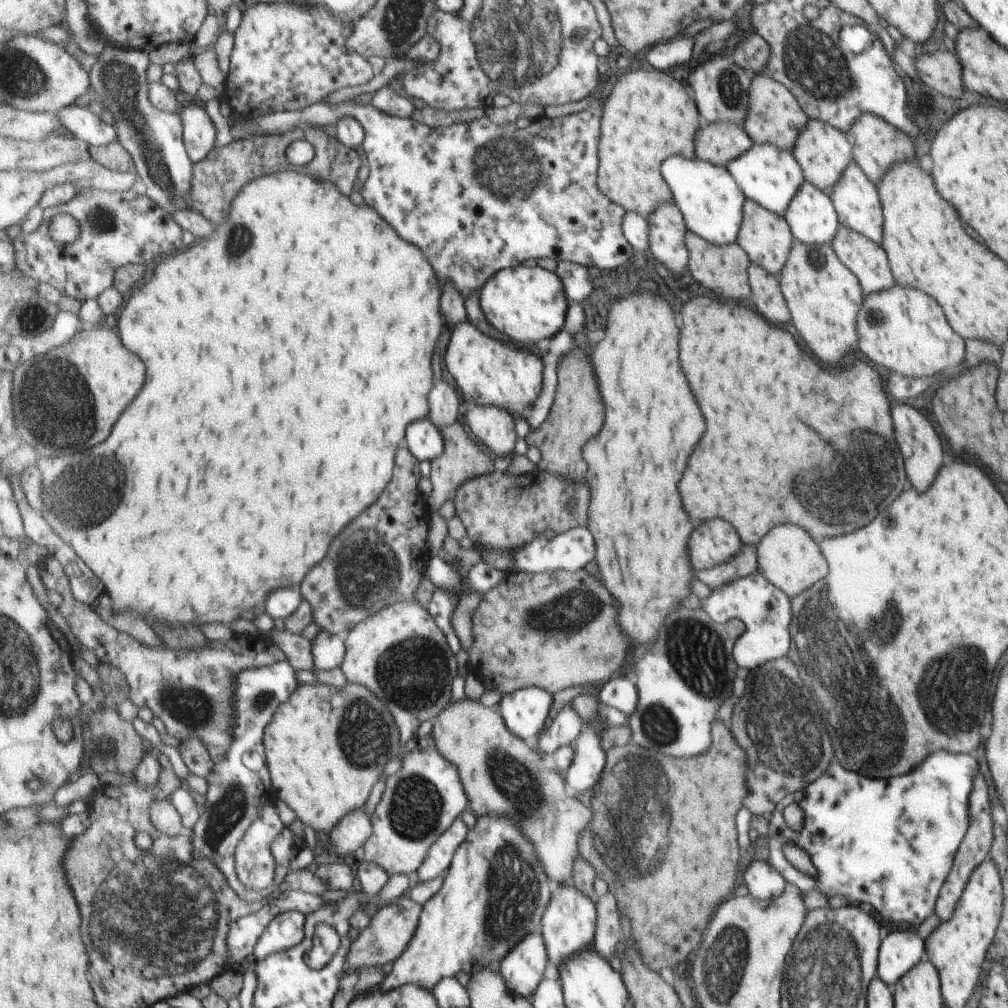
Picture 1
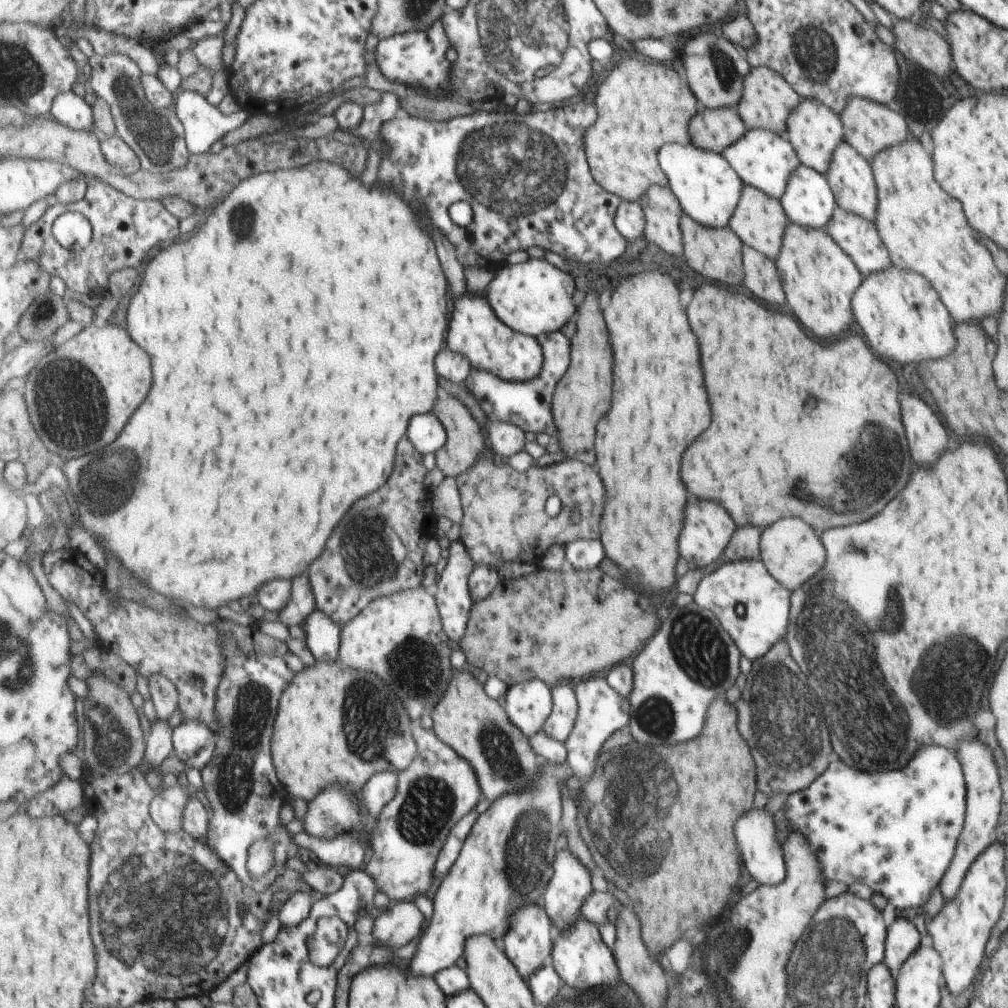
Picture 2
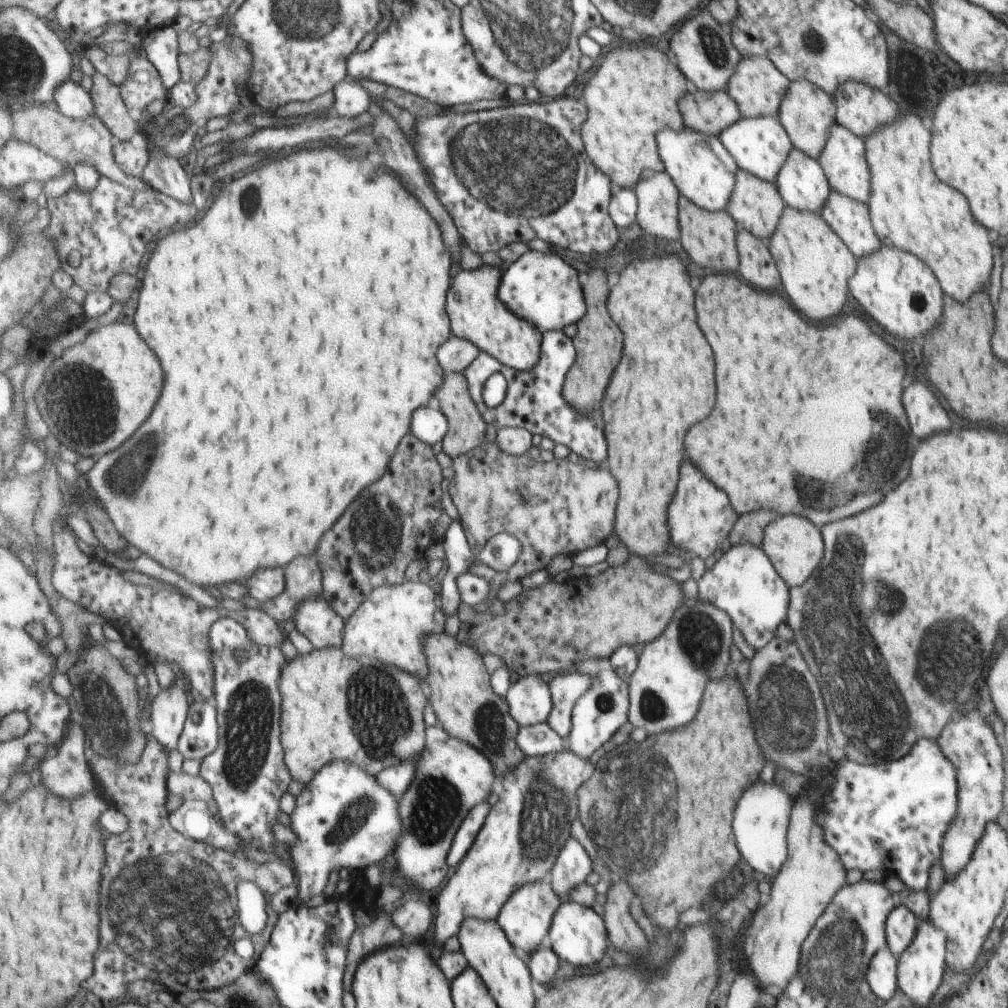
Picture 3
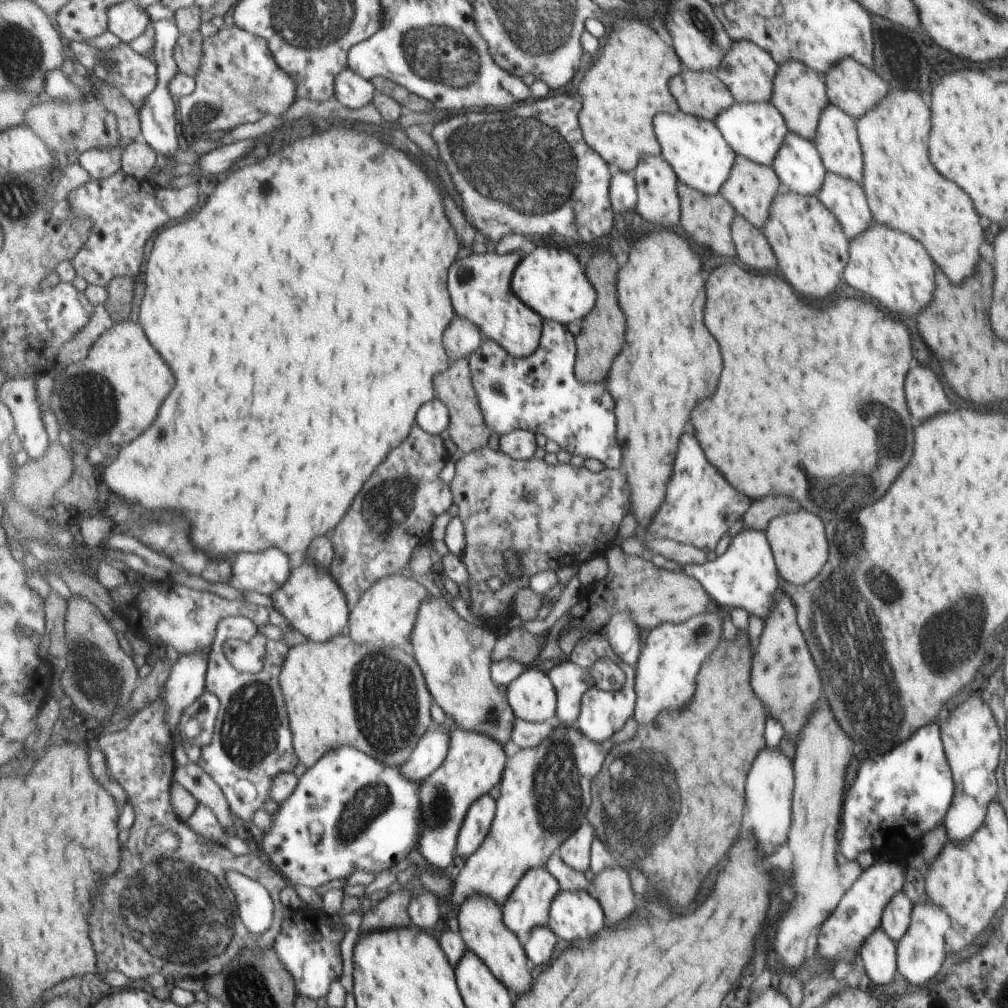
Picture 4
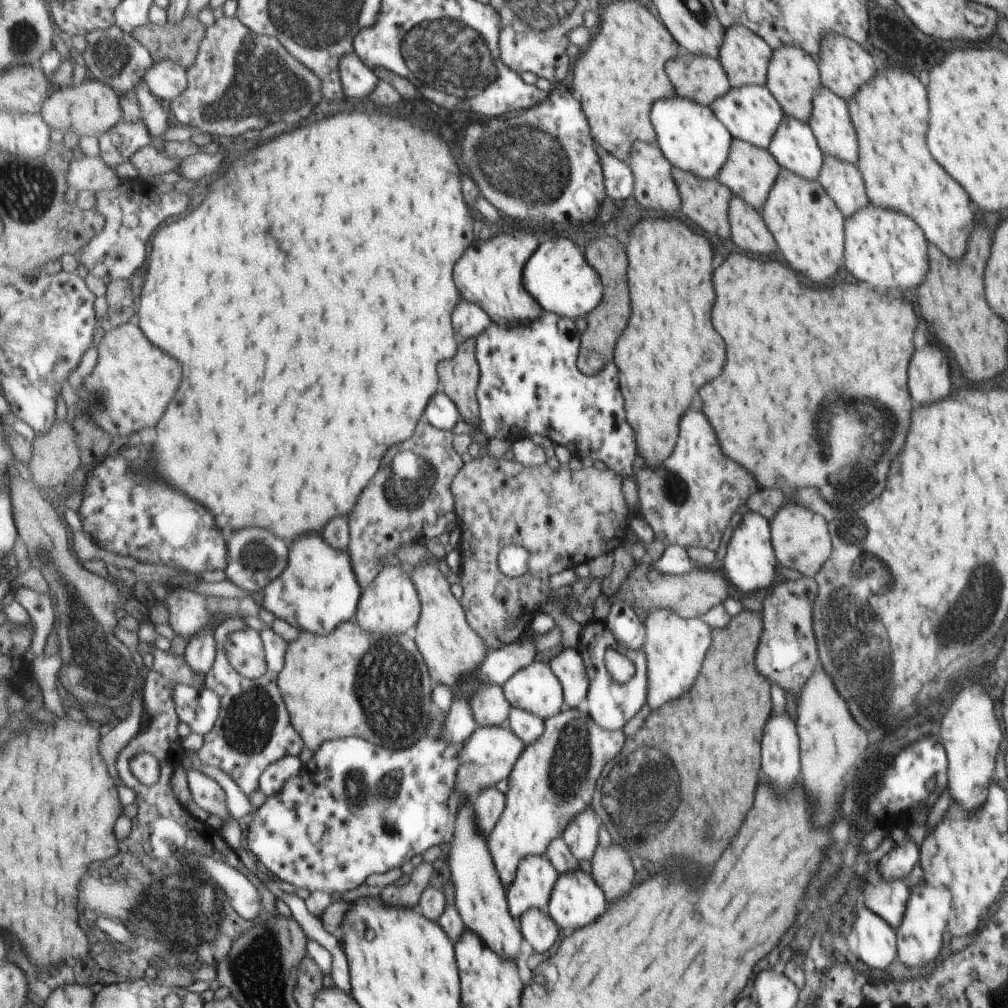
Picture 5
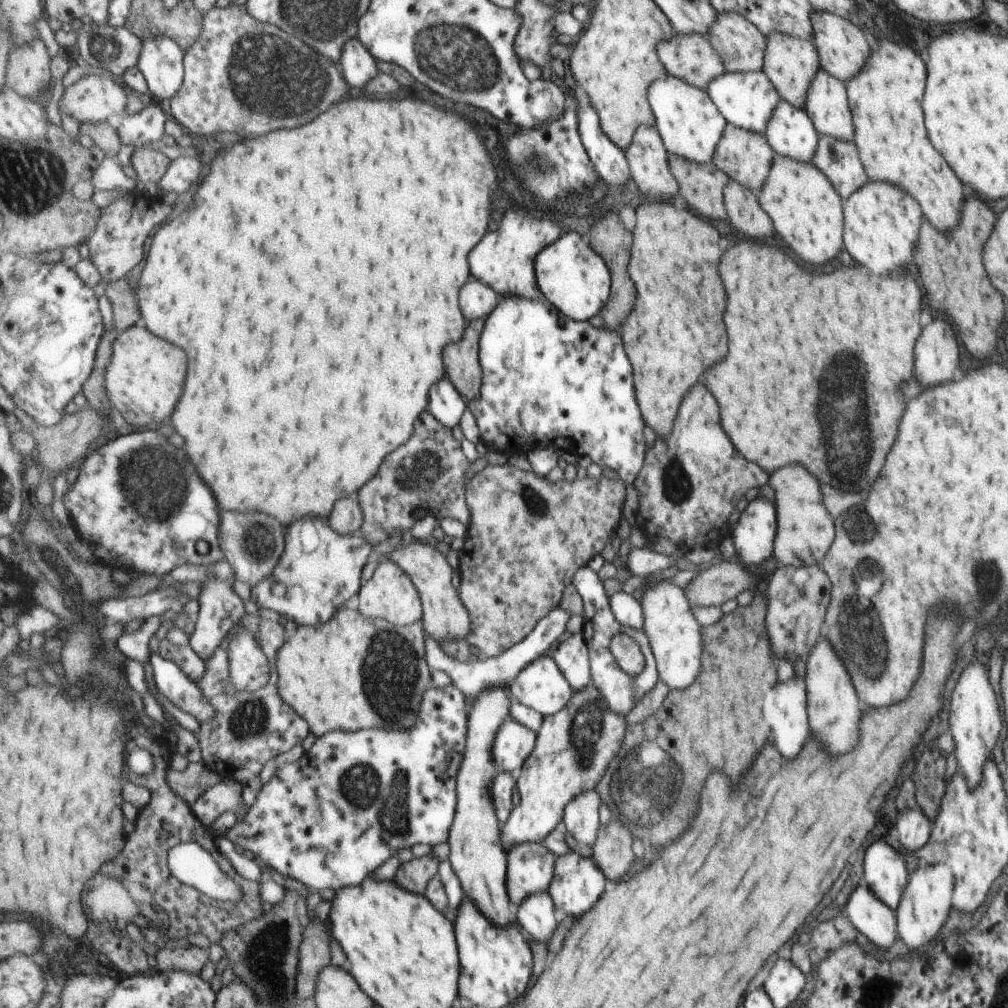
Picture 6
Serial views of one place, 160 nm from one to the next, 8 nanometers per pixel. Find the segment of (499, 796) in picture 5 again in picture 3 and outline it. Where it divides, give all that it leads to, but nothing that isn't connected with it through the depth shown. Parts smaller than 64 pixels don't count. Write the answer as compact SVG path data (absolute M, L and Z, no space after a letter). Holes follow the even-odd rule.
M485 801L472 808L469 814L464 816L463 824L461 824L459 832L453 838L452 849L448 856L448 863L451 868L458 868L457 866L460 865L460 862L469 854L491 809L492 806Z

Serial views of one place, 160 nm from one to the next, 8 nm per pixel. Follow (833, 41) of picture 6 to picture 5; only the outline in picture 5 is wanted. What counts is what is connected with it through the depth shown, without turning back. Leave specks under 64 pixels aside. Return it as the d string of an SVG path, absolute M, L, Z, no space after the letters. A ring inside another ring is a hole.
M829 33L821 40L818 59L821 82L845 101L849 97L855 97L861 86L865 86L875 76L875 64L869 52L865 52L854 40L837 33Z

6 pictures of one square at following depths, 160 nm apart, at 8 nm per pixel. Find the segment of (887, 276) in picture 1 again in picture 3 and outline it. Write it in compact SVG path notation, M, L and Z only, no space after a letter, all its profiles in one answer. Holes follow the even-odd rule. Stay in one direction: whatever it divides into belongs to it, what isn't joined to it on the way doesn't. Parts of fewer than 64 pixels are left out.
M833 190L829 206L819 213L855 258L872 253L880 245L865 203Z

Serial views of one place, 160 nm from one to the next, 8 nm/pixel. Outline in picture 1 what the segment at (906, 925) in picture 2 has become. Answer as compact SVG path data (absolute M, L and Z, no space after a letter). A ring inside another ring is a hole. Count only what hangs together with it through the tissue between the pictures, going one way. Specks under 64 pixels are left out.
M893 930L885 935L880 946L880 964L877 965L877 976L893 988L912 966L917 964L923 952L923 942L917 938L915 930Z

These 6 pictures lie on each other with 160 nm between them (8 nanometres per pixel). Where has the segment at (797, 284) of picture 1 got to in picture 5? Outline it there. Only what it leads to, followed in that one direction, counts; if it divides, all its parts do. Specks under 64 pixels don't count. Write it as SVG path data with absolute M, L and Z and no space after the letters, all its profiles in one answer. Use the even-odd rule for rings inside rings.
M780 168L759 211L789 268L817 284L837 272L843 258L843 215L817 179L807 180Z

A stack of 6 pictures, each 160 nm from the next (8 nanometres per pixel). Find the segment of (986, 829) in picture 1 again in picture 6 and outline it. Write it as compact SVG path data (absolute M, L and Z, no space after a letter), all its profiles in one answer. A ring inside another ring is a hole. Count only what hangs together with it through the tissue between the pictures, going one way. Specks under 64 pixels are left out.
M973 662L965 666L961 672L953 694L949 702L948 729L953 740L953 750L957 764L957 770L968 783L969 788L977 788L983 778L983 768L987 758L991 754L991 748L995 746L999 732L1001 732L1001 720L999 720L999 708L993 696L993 690L987 682L987 674L979 662Z

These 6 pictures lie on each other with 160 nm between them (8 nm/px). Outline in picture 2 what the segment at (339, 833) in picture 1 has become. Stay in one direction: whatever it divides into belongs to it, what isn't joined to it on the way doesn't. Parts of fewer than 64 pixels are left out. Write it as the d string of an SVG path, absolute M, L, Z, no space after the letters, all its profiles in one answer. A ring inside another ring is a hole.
M398 771L380 772L364 786L364 808L376 819L385 805L398 793L399 775ZM303 831L294 835L294 841L303 852L313 851L323 864L341 872L365 870L365 847L369 842L358 832L341 835L336 839L322 839Z

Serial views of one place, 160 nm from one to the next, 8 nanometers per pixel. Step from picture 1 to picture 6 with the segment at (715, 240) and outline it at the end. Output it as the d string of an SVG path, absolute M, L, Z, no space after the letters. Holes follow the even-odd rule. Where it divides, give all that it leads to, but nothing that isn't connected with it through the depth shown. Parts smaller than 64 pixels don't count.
M667 75L651 84L649 106L655 115L654 126L663 139L665 150L694 163L712 160L715 145L720 139L727 120L717 110L715 103L702 88L683 82L680 78Z

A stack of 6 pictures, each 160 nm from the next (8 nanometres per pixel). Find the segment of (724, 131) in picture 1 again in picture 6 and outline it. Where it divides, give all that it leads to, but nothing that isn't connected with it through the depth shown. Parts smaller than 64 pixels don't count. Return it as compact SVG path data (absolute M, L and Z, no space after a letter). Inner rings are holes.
M700 34L677 35L661 41L661 62L669 66L669 75L704 88L724 73L724 65L708 39Z

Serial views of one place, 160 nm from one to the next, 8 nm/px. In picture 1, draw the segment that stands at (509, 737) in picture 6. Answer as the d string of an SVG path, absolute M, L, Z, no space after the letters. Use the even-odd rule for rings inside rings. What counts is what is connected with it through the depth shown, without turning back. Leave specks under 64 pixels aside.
M417 734L404 744L404 754L400 769L387 780L383 798L378 802L371 815L374 833L364 846L364 860L382 866L390 876L406 874L414 879L417 870L425 862L429 849L449 830L450 826L470 806L470 798L462 781L460 770L454 762L445 758L438 749L436 738L421 737Z

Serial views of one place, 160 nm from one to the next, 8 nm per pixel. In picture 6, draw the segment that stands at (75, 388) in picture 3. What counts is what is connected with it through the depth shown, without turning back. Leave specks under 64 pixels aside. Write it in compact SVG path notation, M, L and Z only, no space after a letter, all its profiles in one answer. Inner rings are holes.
M133 326L119 334L113 344L113 358L107 366L105 386L110 404L121 421L131 426L149 426L171 418L187 382L187 352L169 340L159 338L146 326Z

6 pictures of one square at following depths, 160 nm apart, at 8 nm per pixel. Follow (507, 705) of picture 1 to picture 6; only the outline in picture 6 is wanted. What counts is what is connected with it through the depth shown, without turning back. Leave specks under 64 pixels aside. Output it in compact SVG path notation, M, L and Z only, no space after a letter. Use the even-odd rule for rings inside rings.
M540 656L521 671L510 686L510 694L523 704L551 717L572 700L570 680L552 656Z

